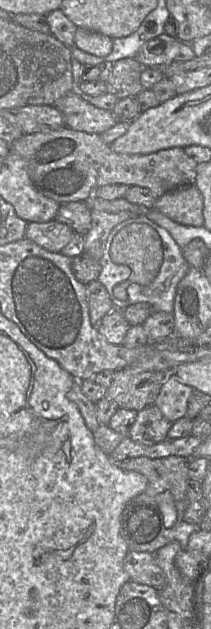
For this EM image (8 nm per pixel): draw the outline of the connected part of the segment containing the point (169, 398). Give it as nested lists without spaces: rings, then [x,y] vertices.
[[[171,372],[154,404],[166,419],[174,423],[186,416],[188,400],[193,390],[191,386],[184,384],[174,372]]]

